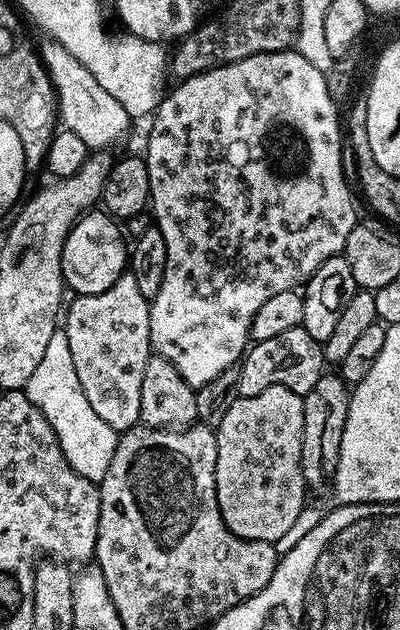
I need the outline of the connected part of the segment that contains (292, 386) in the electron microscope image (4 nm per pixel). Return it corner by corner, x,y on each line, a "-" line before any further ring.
301,325
288,328
288,332
280,332
280,336
272,336
272,340
254,342
238,366
241,397
256,396
264,392
264,388
273,386
283,386
301,395
312,392
312,384
316,384
324,372
322,348
323,343
312,340

